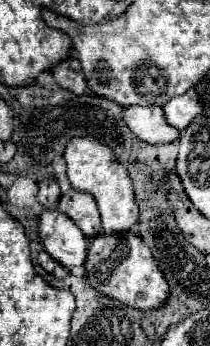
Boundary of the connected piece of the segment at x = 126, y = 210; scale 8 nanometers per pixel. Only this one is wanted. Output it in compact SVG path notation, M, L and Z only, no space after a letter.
M74 137L74 141L70 141L70 145L64 149L64 161L70 185L94 195L102 215L104 233L128 231L138 221L138 205L134 201L132 183L124 165L118 163L114 149L102 145L102 141L94 141L94 137Z

